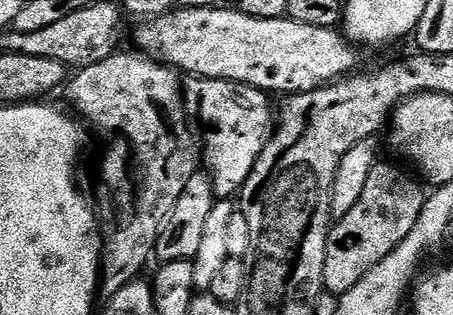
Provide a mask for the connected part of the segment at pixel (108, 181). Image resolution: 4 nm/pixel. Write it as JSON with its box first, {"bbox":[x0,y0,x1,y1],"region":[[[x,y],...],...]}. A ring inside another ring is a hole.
{"bbox":[66,51,202,299],"region":[[[117,51],[94,67],[79,70],[66,85],[75,112],[112,141],[104,153],[100,205],[98,201],[98,221],[106,234],[102,293],[108,299],[137,280],[148,260],[153,260],[165,219],[202,165],[201,142],[196,142],[188,126],[190,114],[184,108],[181,74],[138,51],[131,52]]]}

